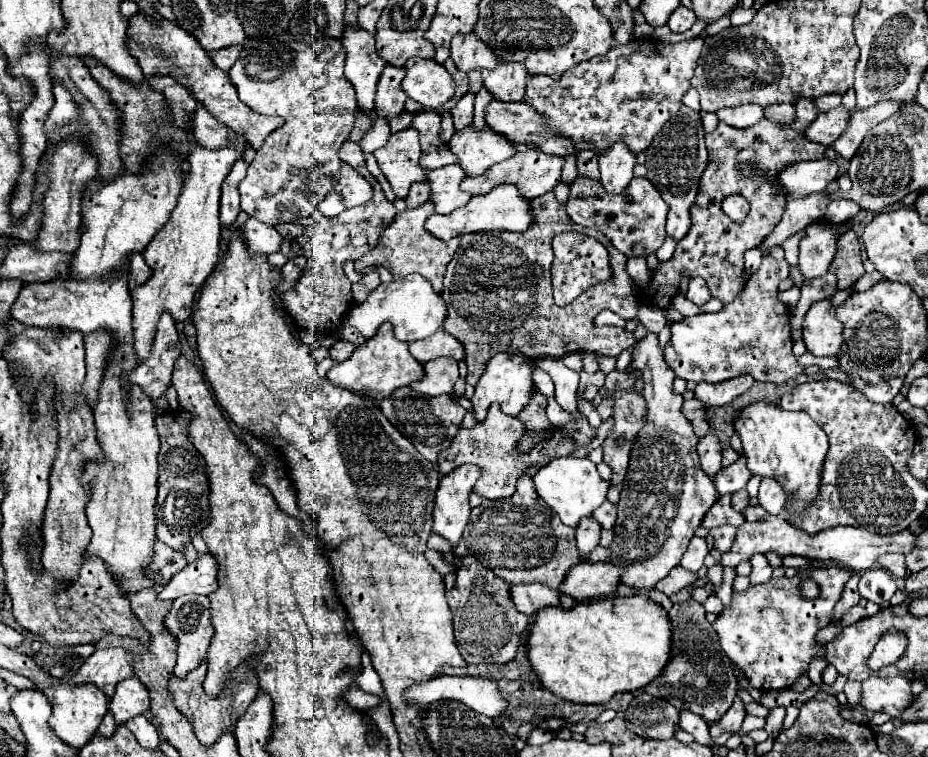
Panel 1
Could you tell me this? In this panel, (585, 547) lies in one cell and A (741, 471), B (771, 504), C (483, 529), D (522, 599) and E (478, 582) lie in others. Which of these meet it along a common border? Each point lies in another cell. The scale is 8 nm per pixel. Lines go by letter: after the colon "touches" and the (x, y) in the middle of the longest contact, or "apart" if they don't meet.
A: apart
B: apart
C: touches (576, 543)
D: apart
E: apart

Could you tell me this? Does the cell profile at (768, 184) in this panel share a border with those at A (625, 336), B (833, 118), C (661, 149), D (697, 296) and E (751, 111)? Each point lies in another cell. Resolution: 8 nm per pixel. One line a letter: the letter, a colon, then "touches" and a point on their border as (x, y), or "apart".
A: touches (638, 295)
B: touches (810, 140)
C: touches (697, 187)
D: touches (705, 282)
E: touches (739, 128)

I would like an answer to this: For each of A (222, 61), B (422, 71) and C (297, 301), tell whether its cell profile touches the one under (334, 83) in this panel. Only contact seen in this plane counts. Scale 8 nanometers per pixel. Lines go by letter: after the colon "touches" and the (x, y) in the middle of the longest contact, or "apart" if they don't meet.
A: touches (238, 58)
B: apart
C: touches (341, 159)

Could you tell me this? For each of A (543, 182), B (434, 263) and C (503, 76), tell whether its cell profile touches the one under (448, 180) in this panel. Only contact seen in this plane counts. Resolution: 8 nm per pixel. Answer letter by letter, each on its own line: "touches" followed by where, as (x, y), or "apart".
A: touches (462, 190)
B: touches (433, 206)
C: apart

